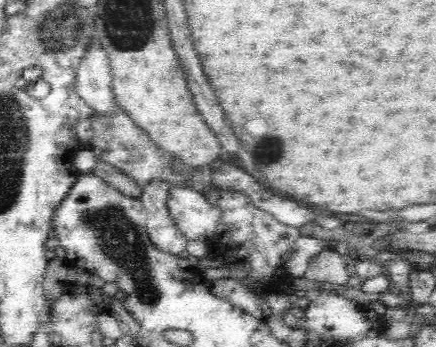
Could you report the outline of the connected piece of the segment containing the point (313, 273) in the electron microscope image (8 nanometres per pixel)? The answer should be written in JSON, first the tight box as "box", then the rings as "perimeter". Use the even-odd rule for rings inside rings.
{"box":[303,248,350,287],"perimeter":[[[326,248],[310,261],[303,278],[319,284],[329,284],[332,287],[346,287],[350,277],[347,273],[346,260],[334,249]]]}

